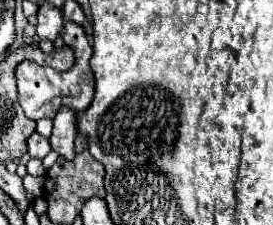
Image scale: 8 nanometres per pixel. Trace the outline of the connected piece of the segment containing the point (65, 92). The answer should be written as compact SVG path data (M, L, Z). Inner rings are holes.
M67 23L63 29L63 39L67 43L67 47L73 47L75 53L75 63L69 71L53 71L49 67L39 67L33 61L21 61L17 65L17 89L19 89L19 103L25 111L25 115L33 121L39 121L43 117L53 119L55 113L59 111L59 107L69 107L75 111L85 111L91 101L93 101L93 89L95 89L95 77L93 71L89 75L89 59L93 53L91 41L85 33L85 29L77 23Z

